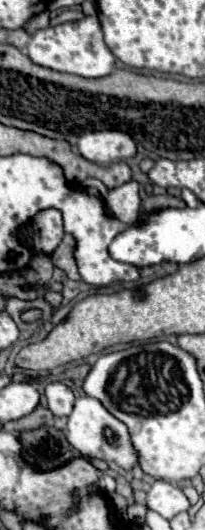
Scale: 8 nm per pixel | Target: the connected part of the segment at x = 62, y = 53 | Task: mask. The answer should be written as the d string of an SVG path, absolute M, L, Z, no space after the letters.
M85 16L77 22L65 22L59 26L47 26L31 36L27 56L45 68L57 72L69 72L83 78L103 78L115 70L115 56L103 42L103 32L97 16Z

